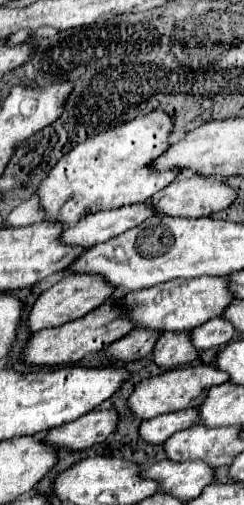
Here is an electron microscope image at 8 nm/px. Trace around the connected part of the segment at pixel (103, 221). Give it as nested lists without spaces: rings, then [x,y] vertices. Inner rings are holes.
[[[148,202],[122,206],[116,210],[108,210],[108,212],[96,212],[96,214],[90,214],[78,220],[74,226],[64,228],[60,234],[60,242],[68,246],[90,248],[94,244],[116,238],[124,230],[138,226],[142,220],[150,216],[154,216],[154,210]]]

